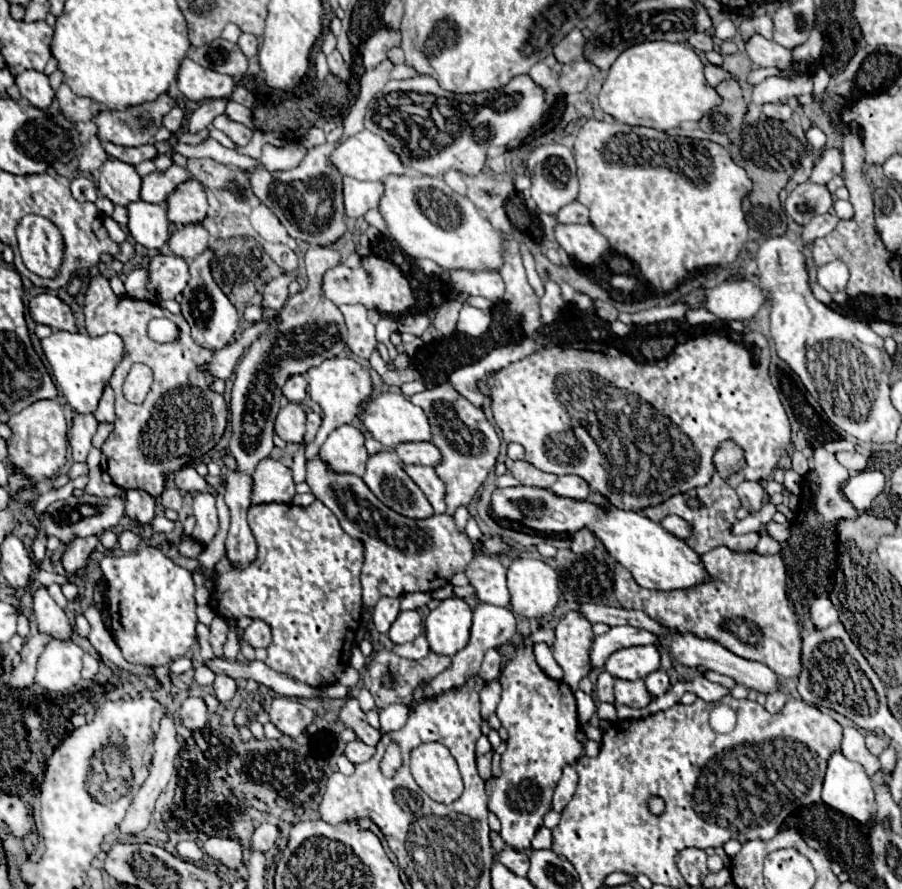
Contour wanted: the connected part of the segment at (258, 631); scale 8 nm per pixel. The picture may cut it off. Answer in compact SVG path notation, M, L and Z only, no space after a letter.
M260 619L252 621L252 625L244 629L244 641L250 643L252 647L268 647L270 639L272 639L270 627Z

